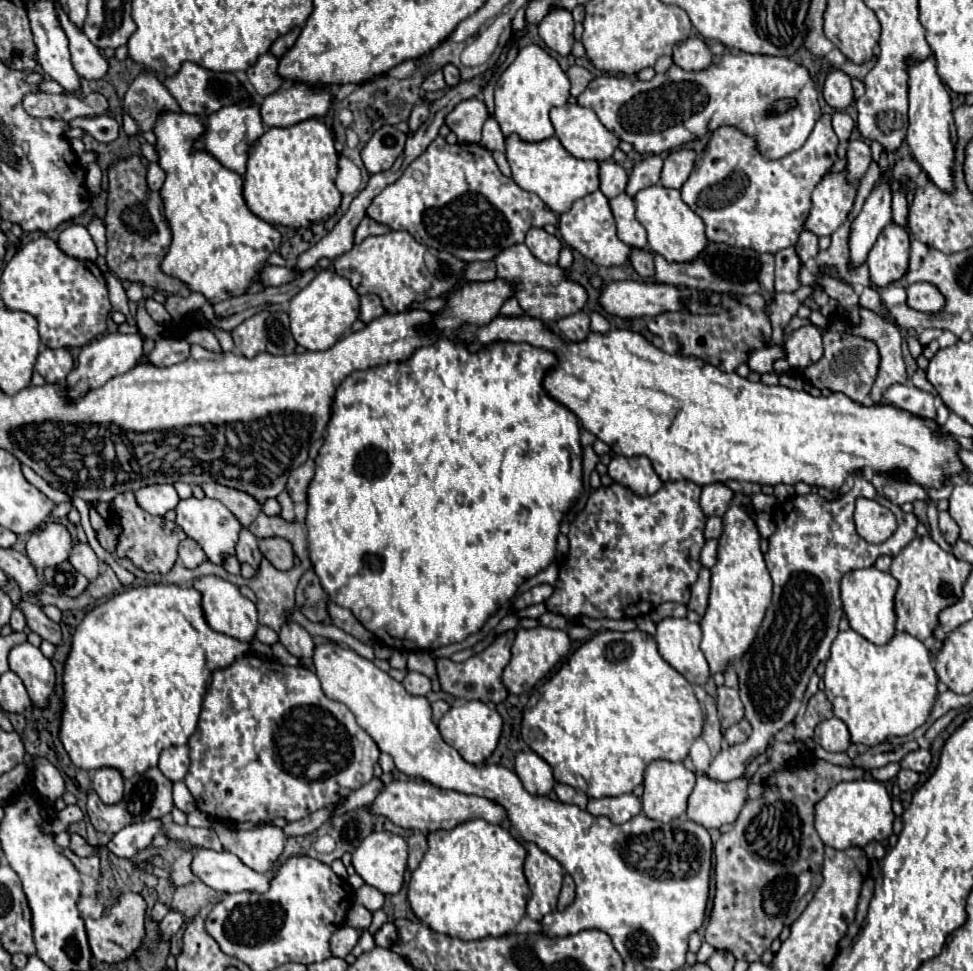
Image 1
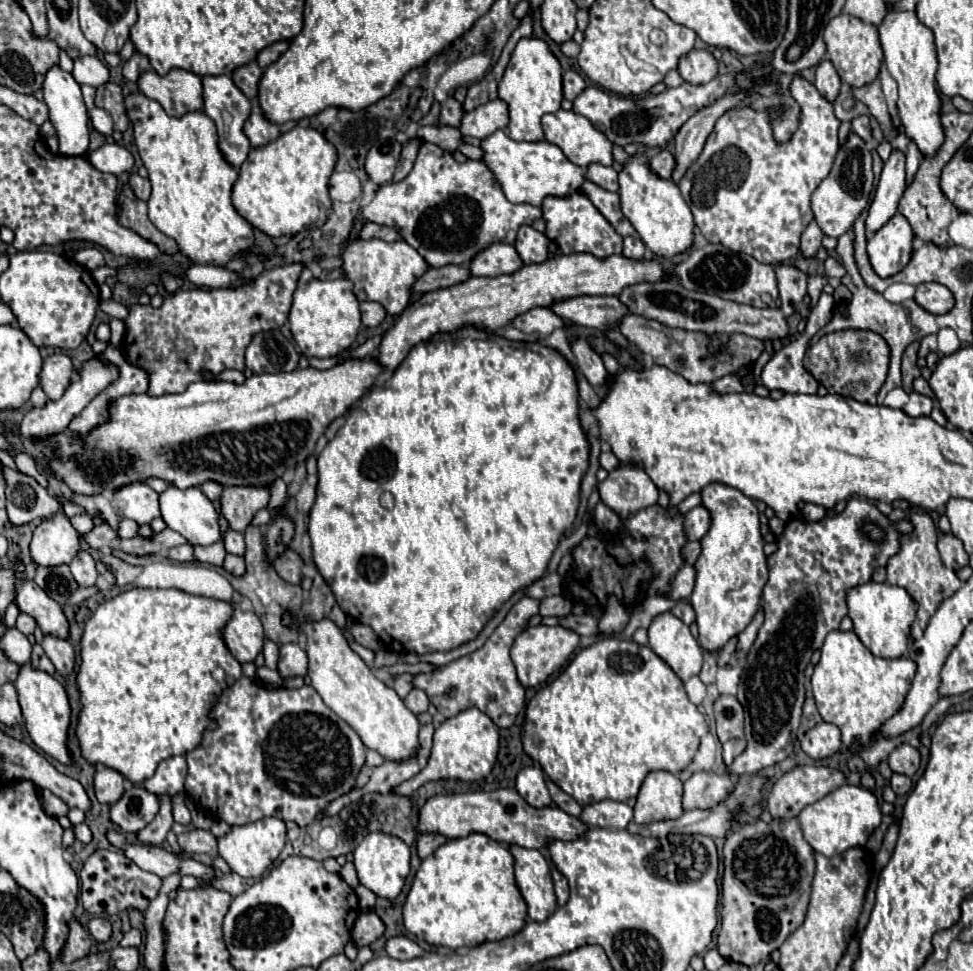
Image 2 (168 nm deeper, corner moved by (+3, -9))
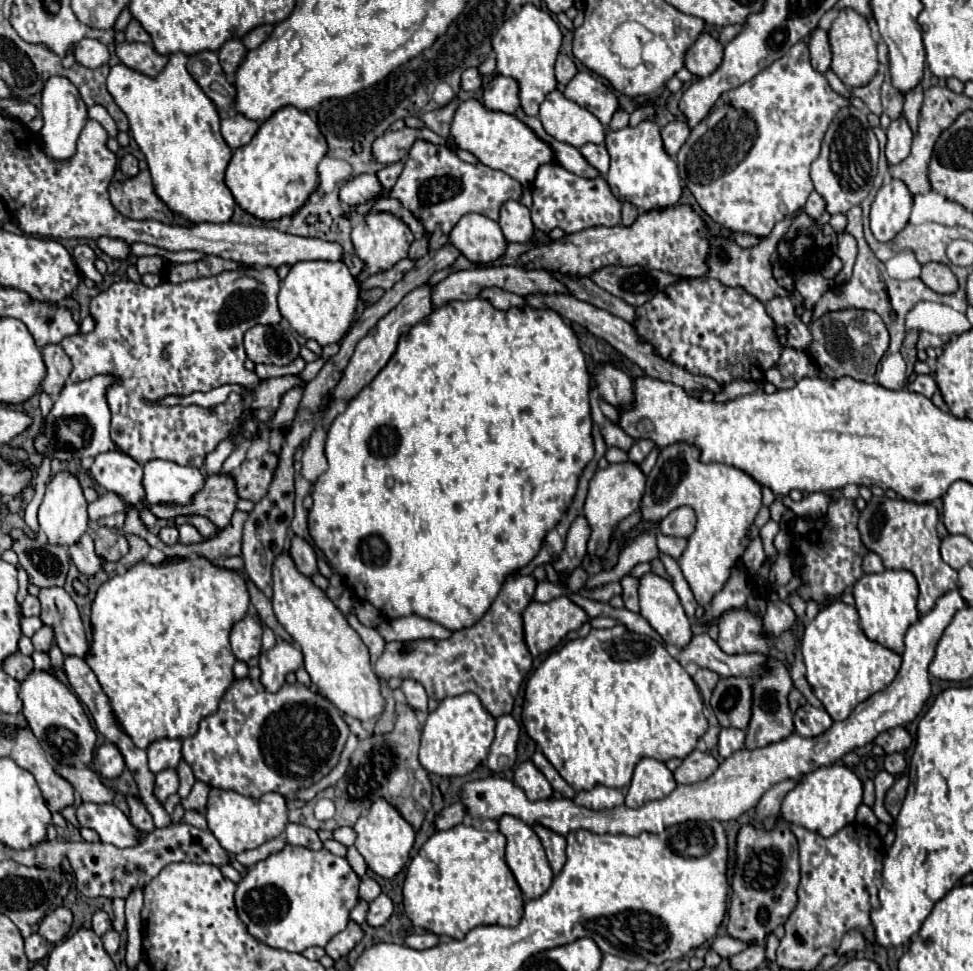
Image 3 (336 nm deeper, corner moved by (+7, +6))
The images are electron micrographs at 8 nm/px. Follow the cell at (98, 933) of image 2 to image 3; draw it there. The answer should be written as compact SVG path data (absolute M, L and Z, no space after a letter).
M96 910L94 916L92 916L92 930L94 930L98 936L102 936L102 934L108 932L110 928L112 928L112 922L110 922L108 914L106 914L104 910Z

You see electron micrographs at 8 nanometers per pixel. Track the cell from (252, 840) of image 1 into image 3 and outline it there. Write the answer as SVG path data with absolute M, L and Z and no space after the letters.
M212 788L206 806L206 820L210 832L216 836L220 846L230 854L240 854L244 850L254 850L264 842L276 838L288 824L288 808L286 800L276 792L270 792L266 794L266 798L256 800L240 796L232 790Z

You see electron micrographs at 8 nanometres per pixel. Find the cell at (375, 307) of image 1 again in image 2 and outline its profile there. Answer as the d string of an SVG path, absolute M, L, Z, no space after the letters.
M374 301L360 303L360 311L362 311L362 323L366 327L376 327L386 317L386 309L380 303L374 303Z

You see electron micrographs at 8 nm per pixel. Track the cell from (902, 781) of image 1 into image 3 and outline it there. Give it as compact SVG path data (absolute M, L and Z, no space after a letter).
M890 754L884 758L884 770L890 772L892 776L900 776L906 770L906 760L902 754Z

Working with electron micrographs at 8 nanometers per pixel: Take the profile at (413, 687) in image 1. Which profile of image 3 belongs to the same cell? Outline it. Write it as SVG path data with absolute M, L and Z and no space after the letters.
M404 680L400 690L406 694L406 700L408 704L414 708L414 710L426 710L426 704L428 704L428 696L426 696L426 690L422 684L418 684L416 680Z

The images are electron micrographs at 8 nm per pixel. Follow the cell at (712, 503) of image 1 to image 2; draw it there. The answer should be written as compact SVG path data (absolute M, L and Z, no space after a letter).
M702 505L690 509L684 515L684 527L686 527L686 537L688 541L700 541L708 529L710 529L710 513Z

